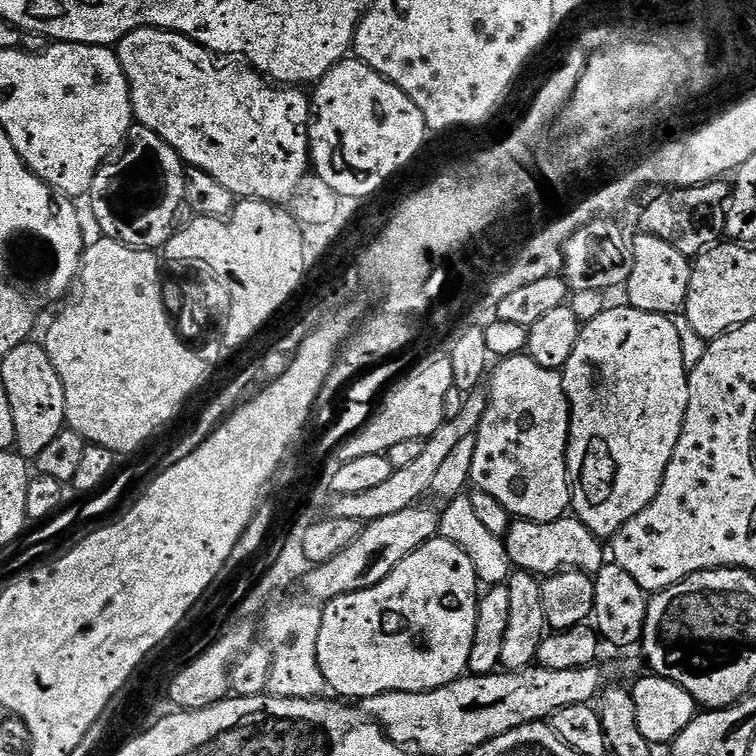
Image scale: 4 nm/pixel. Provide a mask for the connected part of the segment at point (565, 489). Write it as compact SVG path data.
M526 354L503 357L497 364L500 365L498 365L497 368L495 365L495 367L491 369L490 379L486 384L488 405L486 406L486 414L482 418L482 422L478 426L475 435L476 445L474 446L474 466L472 467L471 483L473 485L476 484L475 487L479 489L479 491L494 497L494 499L508 511L509 517L517 520L533 520L539 524L542 522L561 520L572 506L572 483L568 480L568 431L570 430L572 411L568 405L568 395L564 389L564 377L555 368L538 366L538 362L534 362L534 358L530 358Z

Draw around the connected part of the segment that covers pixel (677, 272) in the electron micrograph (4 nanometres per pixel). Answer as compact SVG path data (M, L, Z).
M640 234L637 237L637 240L631 241L632 269L626 285L627 303L650 314L672 316L679 313L690 290L693 261L678 250L674 250L674 246L670 246L670 242L662 238L654 238L647 234Z

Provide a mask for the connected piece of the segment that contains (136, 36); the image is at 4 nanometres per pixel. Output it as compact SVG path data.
M139 28L130 34L126 34L120 39L120 43L115 45L114 51L119 58L120 64L124 67L124 73L132 89L132 114L135 123L141 128L154 130L158 138L162 138L170 145L184 161L185 165L206 170L210 178L222 182L226 190L230 190L237 198L245 200L264 200L268 204L284 206L292 200L310 172L310 153L308 150L308 126L310 123L310 100L303 96L301 89L296 86L277 86L261 76L255 68L239 59L231 56L221 56L215 52L209 52L207 48L200 44L195 44L188 36L183 36L181 32L165 32L163 28Z

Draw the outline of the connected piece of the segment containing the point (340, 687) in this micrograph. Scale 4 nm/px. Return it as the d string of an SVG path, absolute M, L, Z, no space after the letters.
M427 540L414 550L378 586L339 596L323 605L317 660L327 687L337 697L363 702L387 692L433 692L468 672L470 646L478 622L478 581L474 562L454 542Z

